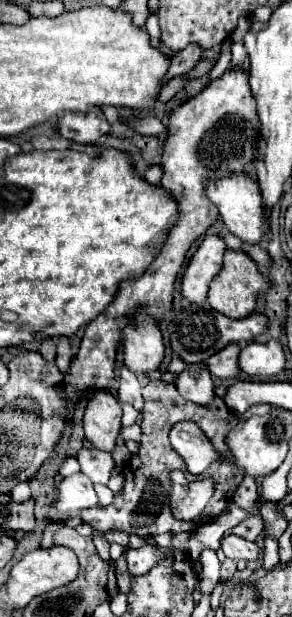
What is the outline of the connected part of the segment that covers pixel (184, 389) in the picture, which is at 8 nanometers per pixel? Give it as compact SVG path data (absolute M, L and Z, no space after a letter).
M196 367L184 369L174 383L176 383L180 395L196 405L208 405L216 397L210 373L196 369Z

